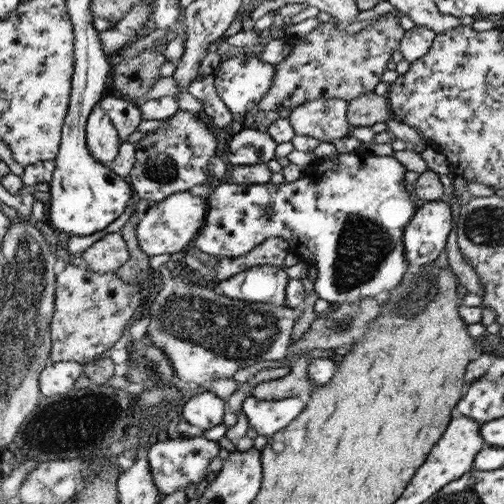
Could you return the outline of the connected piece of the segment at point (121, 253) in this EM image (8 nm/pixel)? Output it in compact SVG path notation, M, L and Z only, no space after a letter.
M117 231L104 235L86 249L82 256L83 265L92 272L108 274L118 272L118 268L130 260L130 251L121 232Z

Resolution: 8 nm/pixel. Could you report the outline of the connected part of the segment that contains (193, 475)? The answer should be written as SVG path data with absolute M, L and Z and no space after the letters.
M181 435L174 439L162 439L153 444L147 450L148 461L150 461L150 471L154 477L154 485L158 487L158 494L167 496L176 490L185 490L190 483L198 484L204 478L207 479L207 468L210 461L218 456L220 446L216 441L206 439L206 437L187 437Z

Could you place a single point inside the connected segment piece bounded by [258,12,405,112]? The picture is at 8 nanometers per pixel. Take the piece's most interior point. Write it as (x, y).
(328, 62)

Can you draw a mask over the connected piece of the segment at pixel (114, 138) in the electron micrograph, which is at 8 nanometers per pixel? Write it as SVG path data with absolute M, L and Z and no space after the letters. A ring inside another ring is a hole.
M99 102L94 106L86 125L86 147L90 155L109 167L110 162L118 156L122 143L114 124L101 110Z

